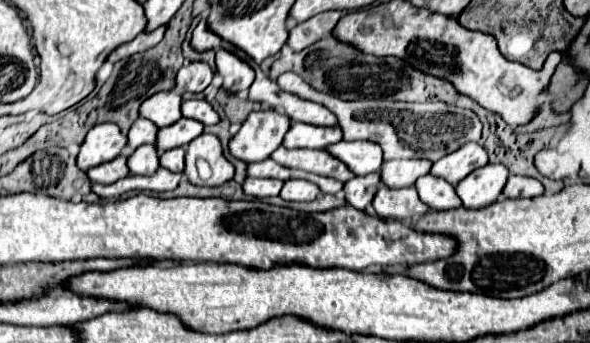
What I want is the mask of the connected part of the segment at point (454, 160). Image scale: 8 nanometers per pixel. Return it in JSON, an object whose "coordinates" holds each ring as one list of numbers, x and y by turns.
{"coordinates":[[466,143,458,151,438,159,432,165,430,173,434,177,446,179,452,185,458,185,468,173,472,173,474,169,478,169,486,163,488,163,488,155,486,155,484,147,480,147,478,143]]}

